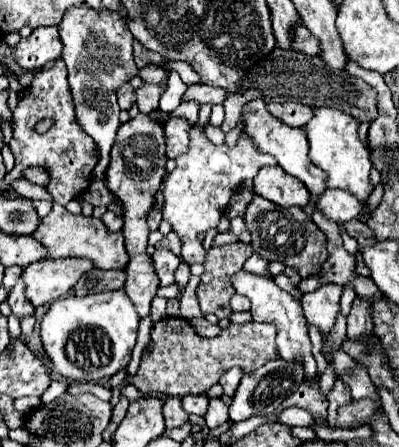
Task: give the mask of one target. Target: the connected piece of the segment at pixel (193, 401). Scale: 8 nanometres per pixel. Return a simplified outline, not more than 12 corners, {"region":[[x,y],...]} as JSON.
{"region":[[205,394],[183,396],[187,414],[205,416],[209,400]]}

